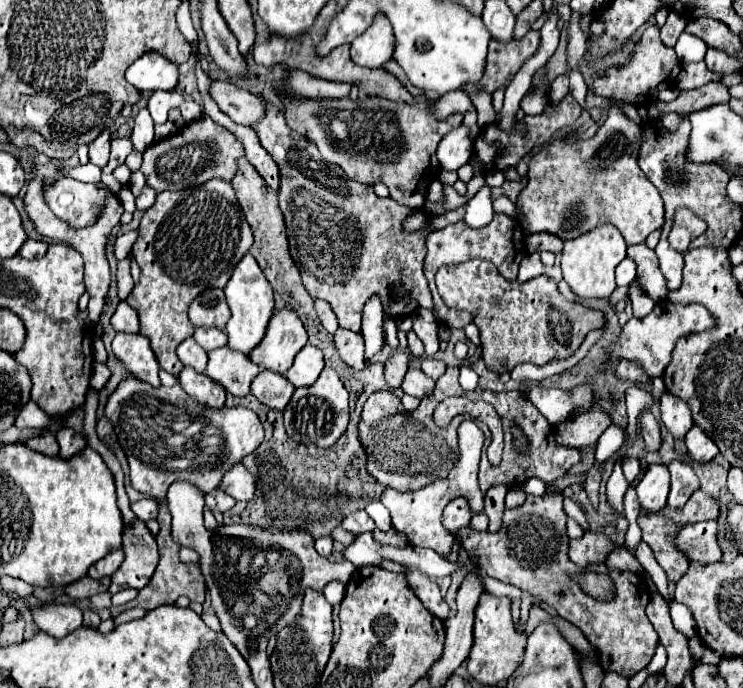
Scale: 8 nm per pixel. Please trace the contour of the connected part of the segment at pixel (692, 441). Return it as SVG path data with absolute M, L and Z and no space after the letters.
M697 425L691 427L691 431L685 435L685 443L689 449L689 455L697 461L697 463L709 463L711 459L715 459L715 455L719 453L717 445L703 433L703 429L699 429Z

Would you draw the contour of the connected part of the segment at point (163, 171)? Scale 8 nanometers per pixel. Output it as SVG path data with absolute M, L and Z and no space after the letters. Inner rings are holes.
M199 117L197 121L187 123L173 137L165 137L163 141L155 141L153 145L149 145L143 155L141 171L147 177L147 185L153 187L157 193L167 189L181 191L203 185L205 181L215 177L231 181L237 173L237 161L241 157L245 157L243 145L229 129L217 125L209 117Z

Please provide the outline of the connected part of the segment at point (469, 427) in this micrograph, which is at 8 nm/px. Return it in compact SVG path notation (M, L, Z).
M467 419L459 425L457 437L459 437L459 461L453 465L453 469L449 471L447 477L435 479L433 483L425 485L423 489L407 491L407 493L399 493L395 489L385 489L381 499L379 499L391 513L393 529L399 529L401 533L405 533L409 539L409 545L429 547L429 549L437 551L439 555L449 553L451 545L455 541L453 533L449 533L441 525L441 513L443 513L445 505L457 497L463 497L469 501L472 516L482 512L484 507L485 493L479 489L479 481L477 481L479 455L481 455L481 447L483 447L483 431L471 419Z

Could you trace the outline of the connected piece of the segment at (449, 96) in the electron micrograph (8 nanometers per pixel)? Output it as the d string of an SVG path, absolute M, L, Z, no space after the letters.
M453 91L453 93L445 93L439 101L435 101L431 113L437 115L439 119L445 119L451 113L467 113L475 109L469 95L465 91Z

